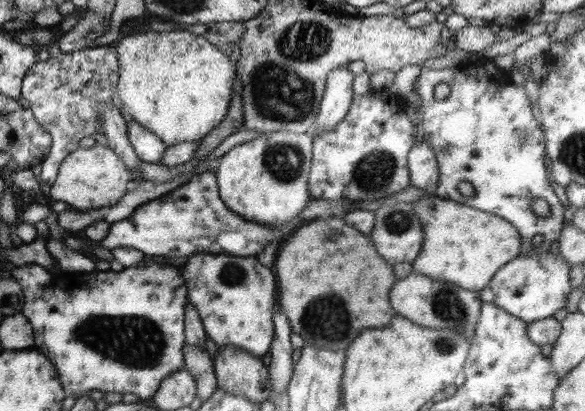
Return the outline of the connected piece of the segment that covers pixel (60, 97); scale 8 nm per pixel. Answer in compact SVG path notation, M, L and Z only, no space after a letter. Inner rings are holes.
M101 45L98 47L85 47L73 52L62 52L57 57L50 57L45 61L37 61L31 68L22 82L22 101L31 107L33 116L37 122L52 136L52 145L45 160L42 160L41 175L38 176L41 184L52 185L58 176L59 167L65 162L66 156L79 148L79 142L85 136L102 134L102 124L98 117L98 104L100 102L110 102L111 97L117 94L118 75L120 74L118 65L117 49L113 45Z

